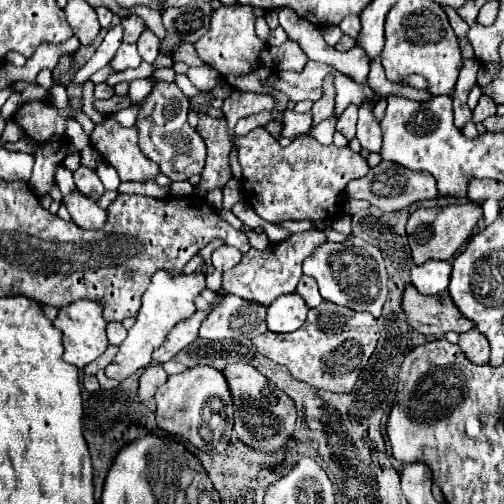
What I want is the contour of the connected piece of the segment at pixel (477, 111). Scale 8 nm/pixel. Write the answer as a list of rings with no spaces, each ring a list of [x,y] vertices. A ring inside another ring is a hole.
[[[482,94],[478,106],[472,112],[472,120],[482,122],[484,118],[488,118],[492,114],[496,114],[496,102],[492,102],[492,98],[488,98],[488,94]]]

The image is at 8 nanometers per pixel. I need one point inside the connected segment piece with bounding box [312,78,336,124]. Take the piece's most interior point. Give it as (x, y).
(322, 108)

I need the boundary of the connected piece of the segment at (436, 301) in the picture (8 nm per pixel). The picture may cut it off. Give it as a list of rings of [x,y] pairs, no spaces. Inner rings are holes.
[[[408,286],[402,298],[402,308],[408,314],[408,324],[424,336],[444,336],[446,332],[460,334],[476,326],[456,310],[448,292],[424,296],[414,286]]]

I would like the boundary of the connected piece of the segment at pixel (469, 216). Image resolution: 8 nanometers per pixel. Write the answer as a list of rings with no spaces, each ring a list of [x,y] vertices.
[[[462,202],[450,206],[434,206],[434,208],[420,208],[410,214],[406,232],[408,244],[412,248],[412,258],[416,264],[426,260],[450,260],[472,236],[478,220],[482,218],[482,206],[476,202]]]

